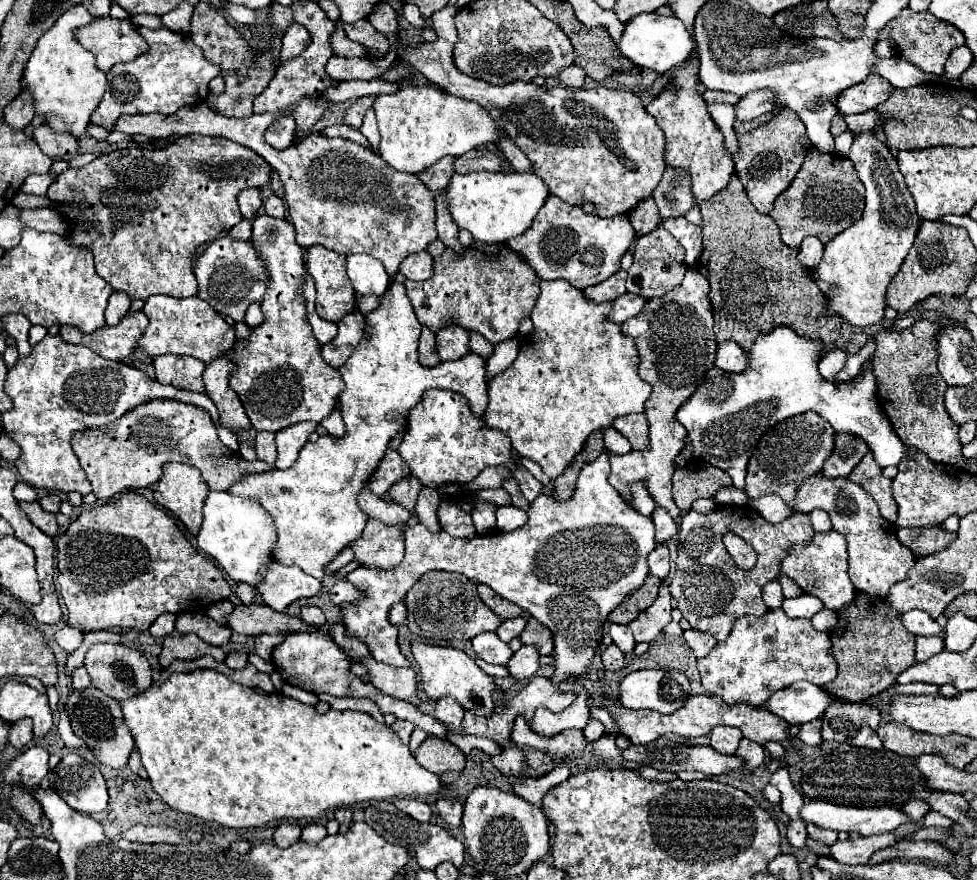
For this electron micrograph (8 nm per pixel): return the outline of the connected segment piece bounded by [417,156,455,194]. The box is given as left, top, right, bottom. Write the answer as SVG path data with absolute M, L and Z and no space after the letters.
M445 156L445 158L441 158L437 164L425 168L425 172L419 172L417 178L419 178L433 194L437 194L437 188L439 188L439 192L443 192L443 190L447 188L447 184L449 184L449 178L451 178L453 172L455 172L455 170L453 170L453 162L455 162L453 156Z

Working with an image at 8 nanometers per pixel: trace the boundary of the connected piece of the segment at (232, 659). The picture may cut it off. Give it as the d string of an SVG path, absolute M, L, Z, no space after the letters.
M239 650L239 652L231 652L231 654L227 654L227 660L225 660L225 664L229 666L229 668L245 668L247 666L247 652L245 650Z

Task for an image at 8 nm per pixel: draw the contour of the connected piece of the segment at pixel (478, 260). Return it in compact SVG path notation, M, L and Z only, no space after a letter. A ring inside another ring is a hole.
M473 242L463 256L455 256L451 248L435 258L435 274L425 282L405 282L407 296L415 308L417 320L429 330L437 332L447 324L459 324L465 330L483 334L491 344L499 344L517 336L519 324L531 314L535 298L539 296L537 274L511 252L505 244ZM457 318L457 320L453 320Z

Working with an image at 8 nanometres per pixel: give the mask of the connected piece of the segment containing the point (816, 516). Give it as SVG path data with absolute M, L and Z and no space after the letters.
M813 510L809 514L809 518L811 518L811 524L813 524L815 532L829 532L831 530L831 520L829 520L825 510Z

